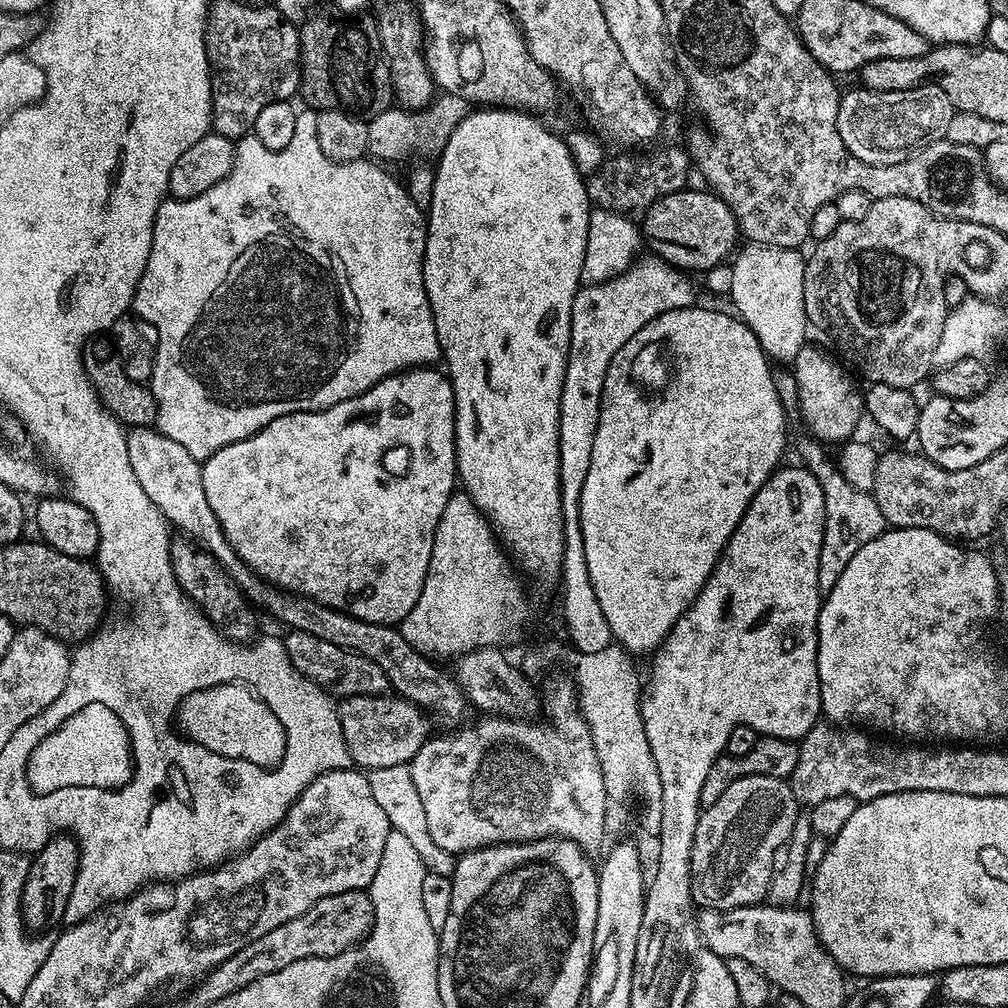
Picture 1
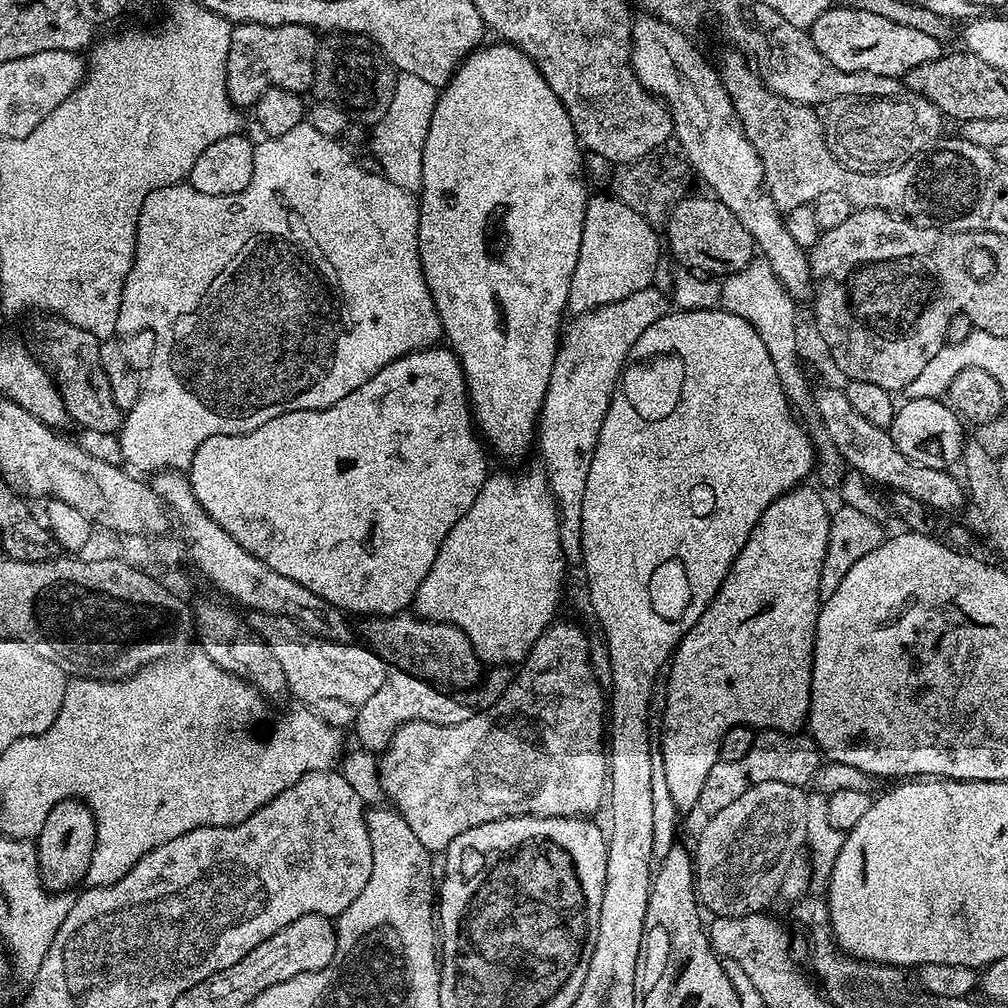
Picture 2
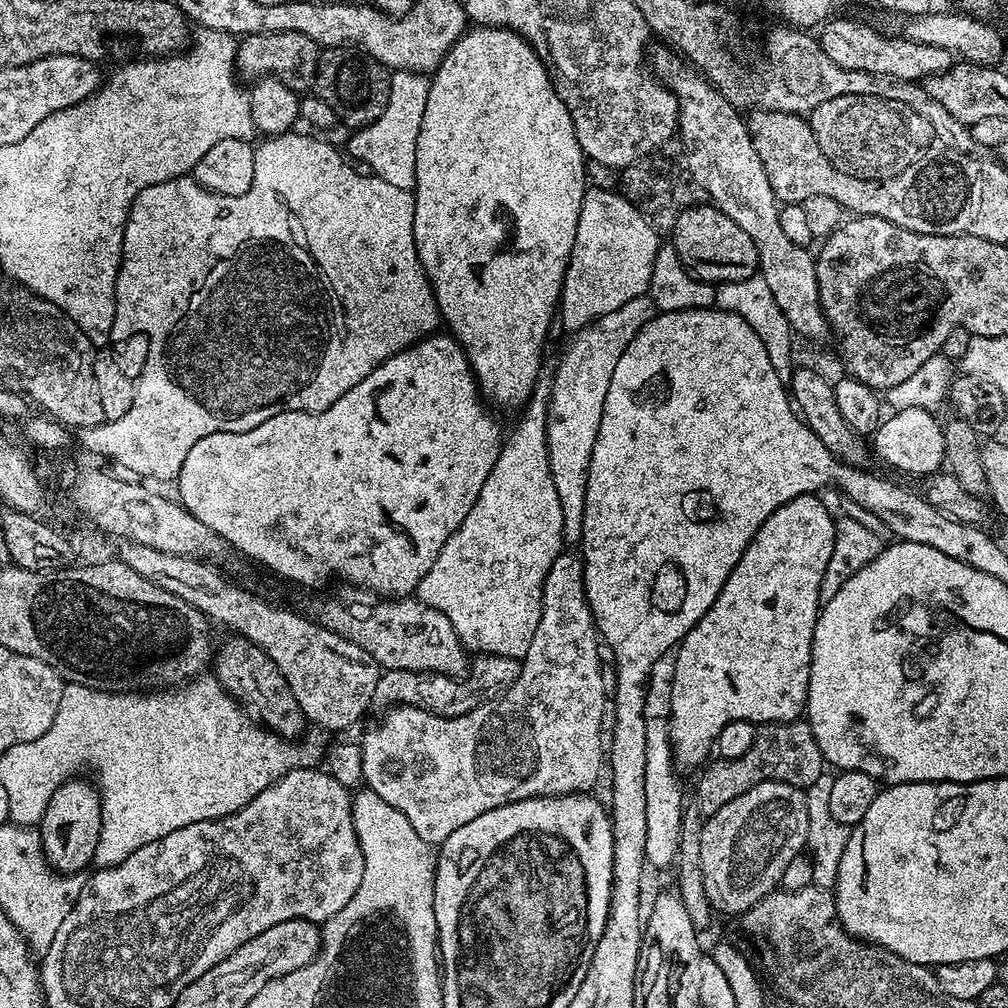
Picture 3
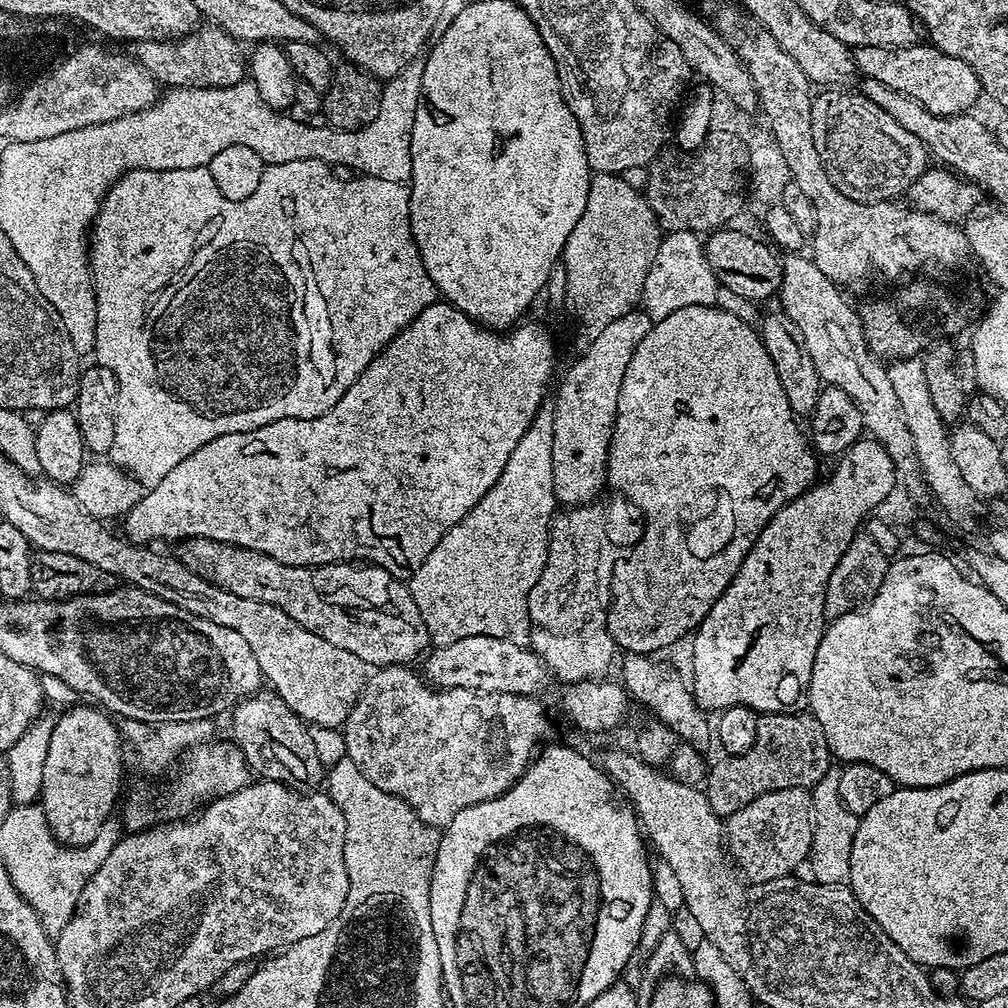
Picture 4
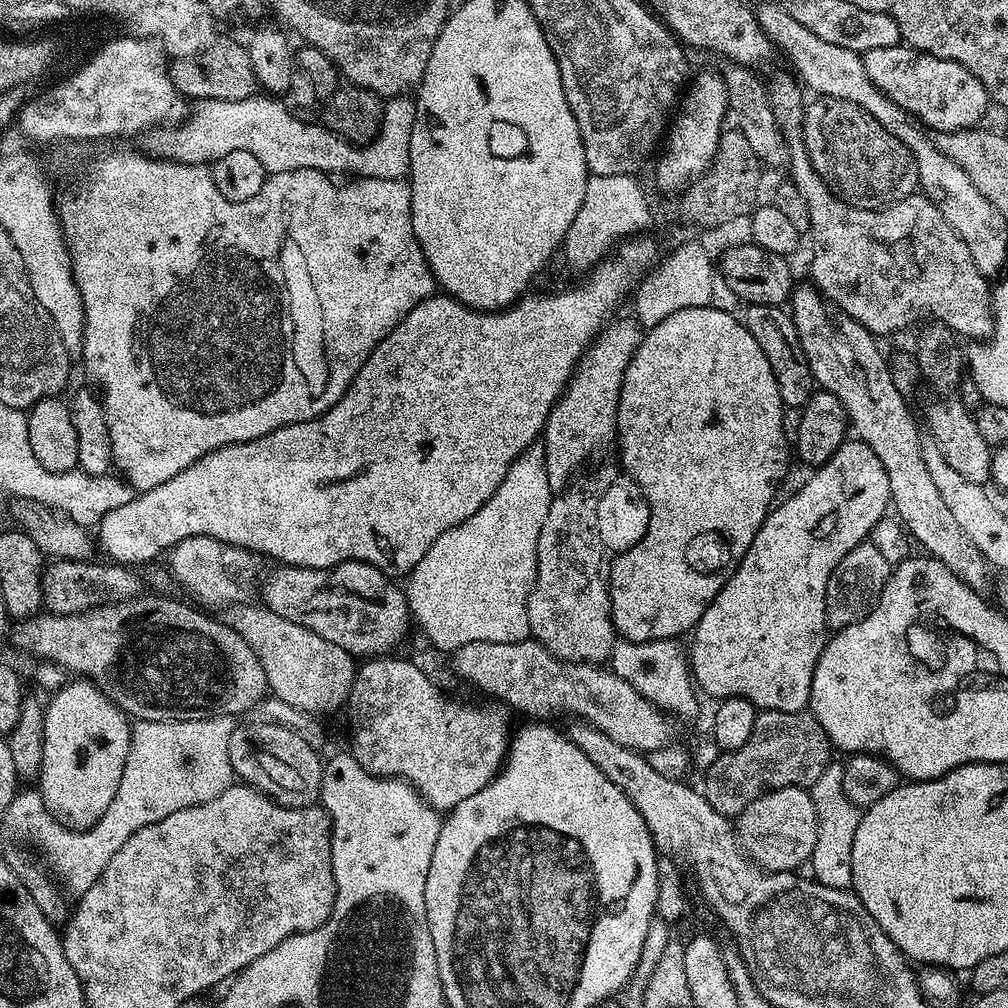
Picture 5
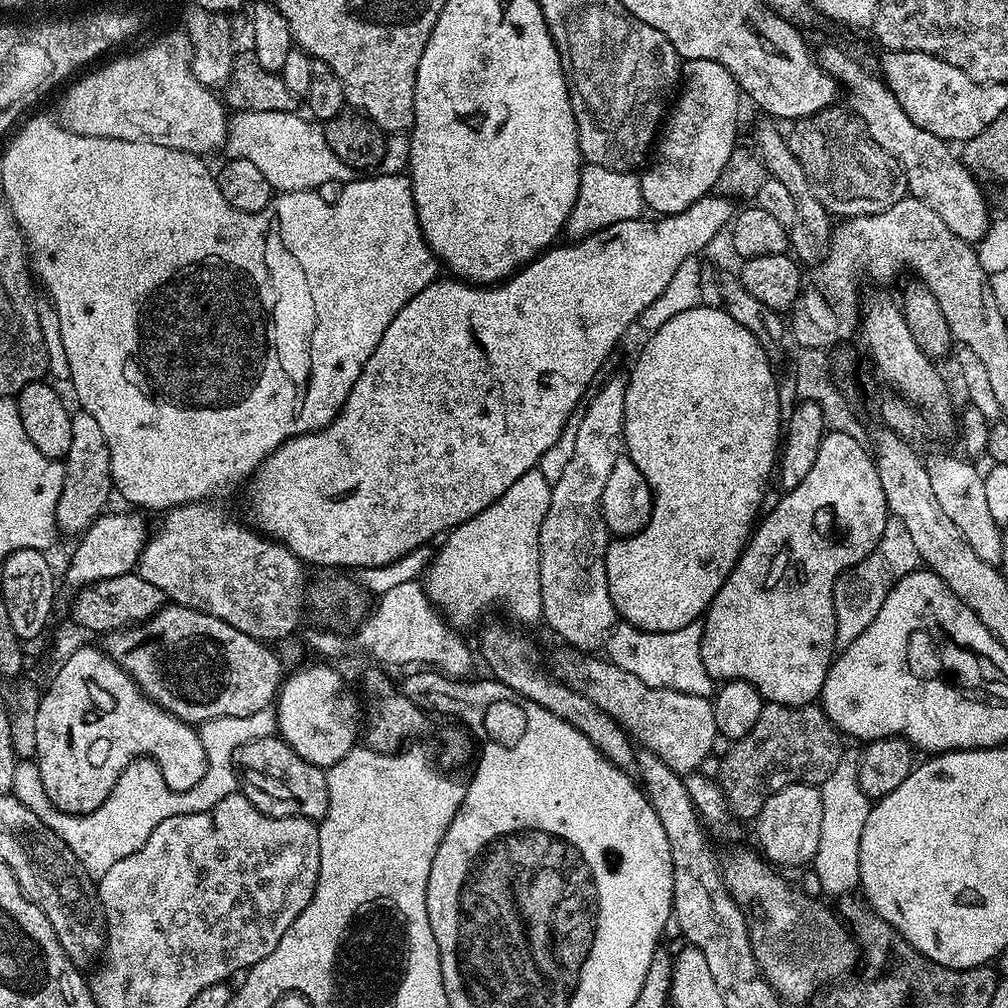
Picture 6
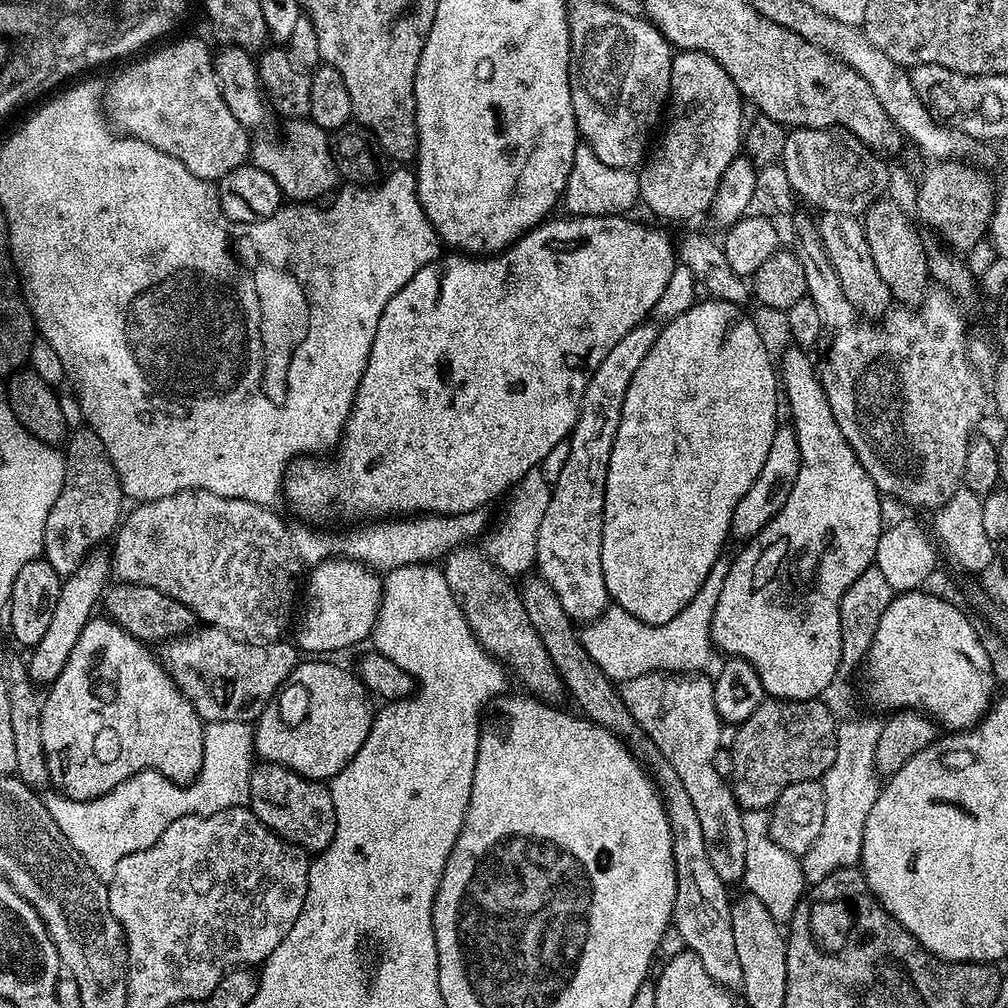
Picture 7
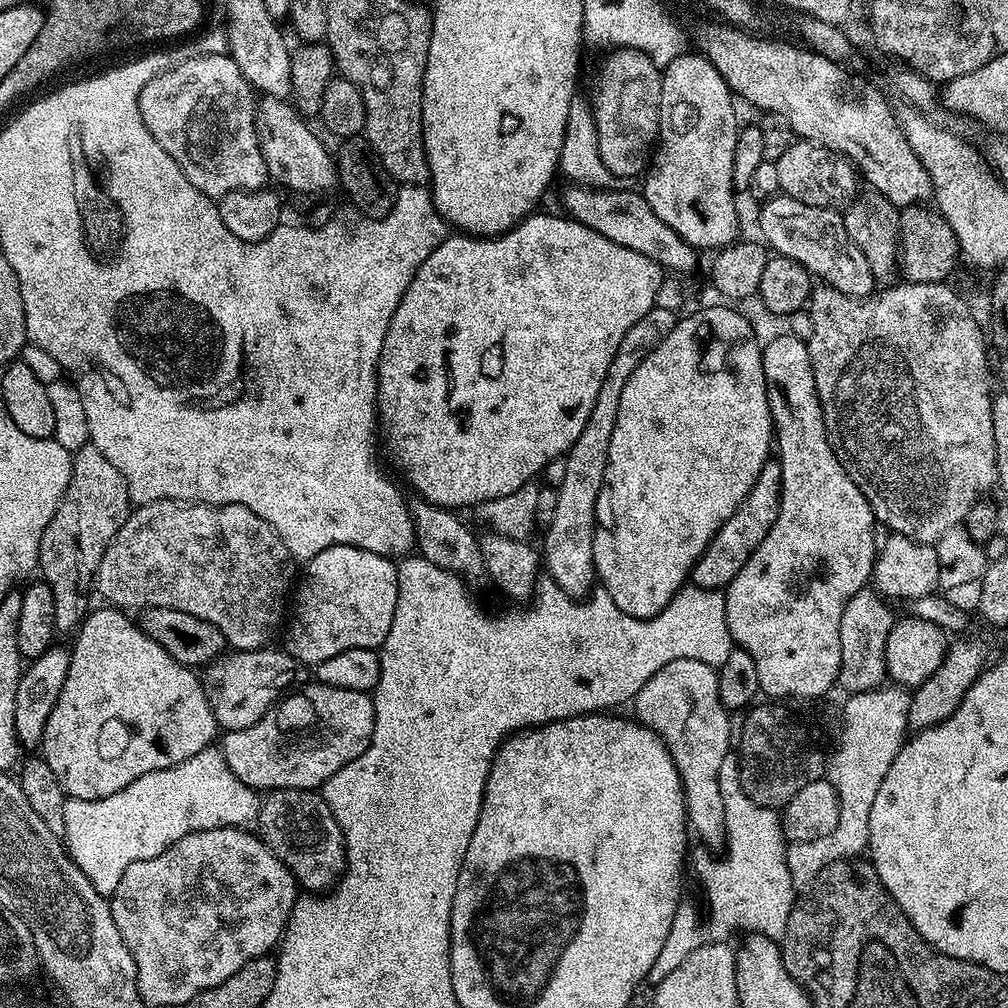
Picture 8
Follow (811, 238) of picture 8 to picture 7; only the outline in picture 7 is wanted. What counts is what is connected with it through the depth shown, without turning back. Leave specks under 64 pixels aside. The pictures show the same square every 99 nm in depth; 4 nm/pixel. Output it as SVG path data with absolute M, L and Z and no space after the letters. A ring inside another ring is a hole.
M833 212L823 213L819 218L821 220L818 220L818 231L822 238L822 246L826 246L830 266L834 266L842 285L842 292L854 306L854 310L865 318L887 317L894 301L890 290L878 274L878 267L874 266L874 258L870 255L863 223L855 216Z

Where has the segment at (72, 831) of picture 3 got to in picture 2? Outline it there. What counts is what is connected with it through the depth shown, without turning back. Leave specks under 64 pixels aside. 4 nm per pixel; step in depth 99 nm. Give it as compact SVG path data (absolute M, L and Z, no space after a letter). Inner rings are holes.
M71 800L59 803L42 826L35 841L38 862L40 863L40 881L49 893L68 894L75 884L84 884L84 875L90 870L90 862L96 845L96 823L84 804Z

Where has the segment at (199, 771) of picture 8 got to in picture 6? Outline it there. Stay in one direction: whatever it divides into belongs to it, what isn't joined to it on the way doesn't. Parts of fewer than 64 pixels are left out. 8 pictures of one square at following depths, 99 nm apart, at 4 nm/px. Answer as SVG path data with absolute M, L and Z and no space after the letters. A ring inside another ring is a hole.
M269 706L258 710L258 714L246 714L242 718L223 716L206 720L199 725L198 731L200 741L206 749L206 767L198 786L194 786L189 792L176 792L164 780L157 761L141 758L126 766L114 790L108 795L106 802L98 806L98 810L82 816L82 846L86 844L84 840L90 834L90 852L104 850L104 869L110 870L114 862L122 862L122 858L141 848L146 838L154 834L154 826L158 826L158 822L166 822L166 818L191 812L205 812L222 798L233 795L237 791L237 769L234 767L234 761L241 746L249 744L251 740L271 737L277 731L276 710L275 707Z

